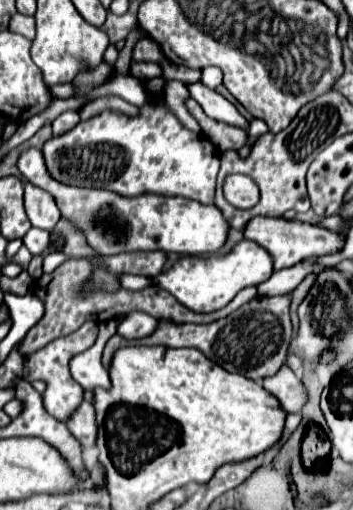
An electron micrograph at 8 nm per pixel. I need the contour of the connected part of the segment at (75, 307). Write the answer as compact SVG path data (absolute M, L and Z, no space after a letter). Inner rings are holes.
M65 261L63 265L59 265L51 275L41 275L37 279L37 287L33 293L37 295L45 295L41 301L45 305L45 315L43 319L29 329L29 333L25 335L25 339L19 343L19 353L23 357L27 357L29 353L35 353L37 349L43 349L49 341L57 339L57 337L65 337L73 331L77 331L85 321L91 319L115 319L121 313L129 313L129 311L147 311L149 315L157 320L166 319L174 323L211 323L215 319L227 317L229 313L233 313L235 309L239 309L243 303L249 303L251 299L257 297L257 287L245 287L243 291L237 293L237 297L225 305L225 309L213 311L213 313L193 313L191 309L185 309L185 305L181 305L177 299L171 297L171 293L167 293L165 289L161 289L159 285L151 285L145 287L141 291L127 291L127 289L119 289L115 293L105 293L105 291L95 291L89 295L81 295L81 285L85 283L85 279L91 275L91 265L89 261Z

